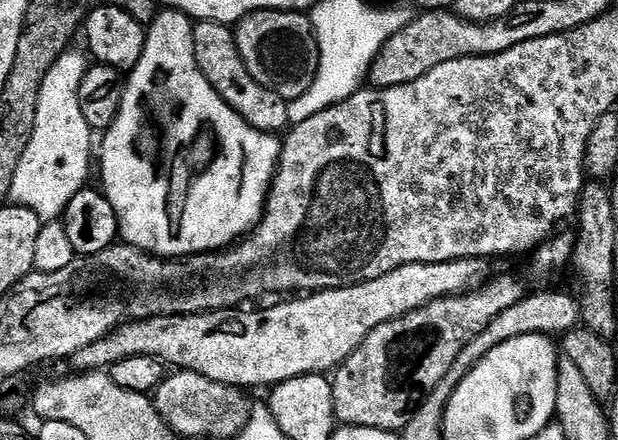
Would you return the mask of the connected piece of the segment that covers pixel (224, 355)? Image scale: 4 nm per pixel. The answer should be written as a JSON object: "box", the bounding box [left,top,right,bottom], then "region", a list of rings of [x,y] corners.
{"box":[74,258,477,390],"region":[[[469,258],[467,260],[447,260],[441,264],[411,264],[410,266],[402,266],[398,270],[394,270],[390,274],[382,274],[382,278],[374,278],[367,280],[361,284],[349,284],[346,288],[325,288],[323,290],[313,291],[311,294],[304,294],[301,300],[292,300],[296,298],[288,298],[285,304],[276,304],[273,308],[268,308],[265,312],[240,312],[244,310],[225,310],[223,312],[195,312],[192,316],[152,316],[149,320],[133,320],[127,324],[122,324],[114,331],[103,336],[98,342],[94,342],[90,346],[86,346],[82,350],[78,350],[74,357],[76,363],[75,371],[77,373],[99,372],[101,370],[111,369],[113,364],[122,362],[131,356],[153,356],[157,362],[164,360],[168,364],[173,364],[171,367],[176,370],[186,372],[197,372],[206,378],[210,378],[219,384],[229,384],[231,388],[241,390],[249,390],[248,388],[264,388],[275,386],[286,382],[295,376],[311,376],[313,374],[328,374],[340,367],[344,361],[350,358],[350,354],[354,354],[356,347],[362,343],[370,334],[370,330],[374,330],[378,326],[382,326],[386,322],[390,322],[399,316],[410,314],[414,310],[418,310],[422,306],[426,306],[435,300],[443,300],[445,296],[455,296],[463,293],[469,287],[468,283],[472,280],[472,275],[476,272],[477,261]]]}

